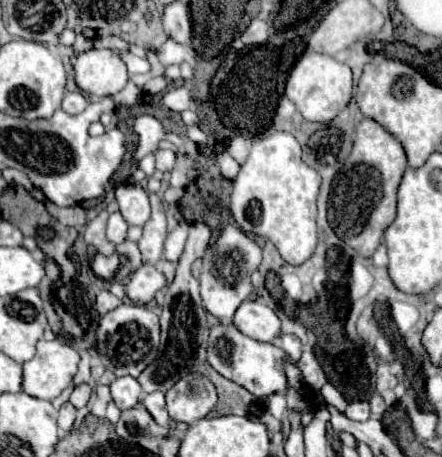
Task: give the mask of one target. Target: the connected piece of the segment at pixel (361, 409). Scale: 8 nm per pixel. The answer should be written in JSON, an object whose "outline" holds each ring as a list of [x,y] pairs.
{"outline":[[[351,402],[345,410],[345,416],[349,420],[359,420],[359,422],[367,420],[369,418],[369,402]]]}

